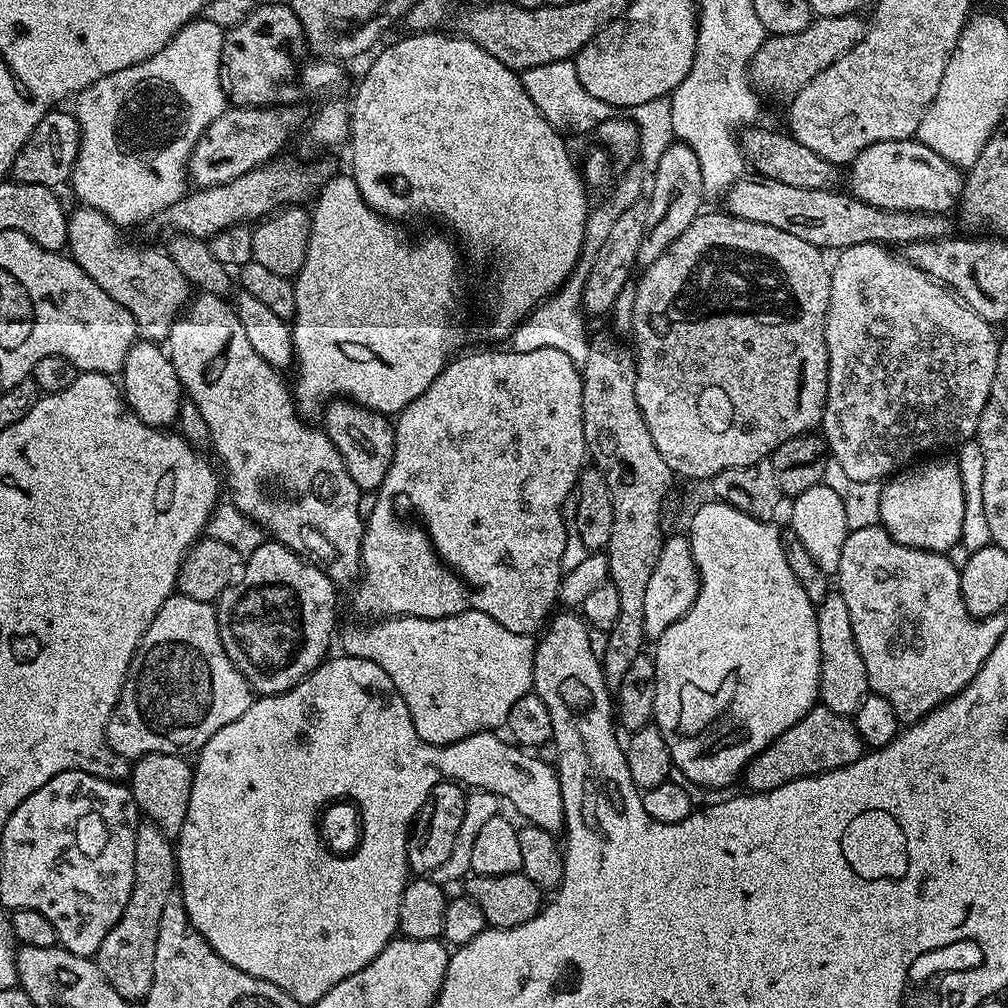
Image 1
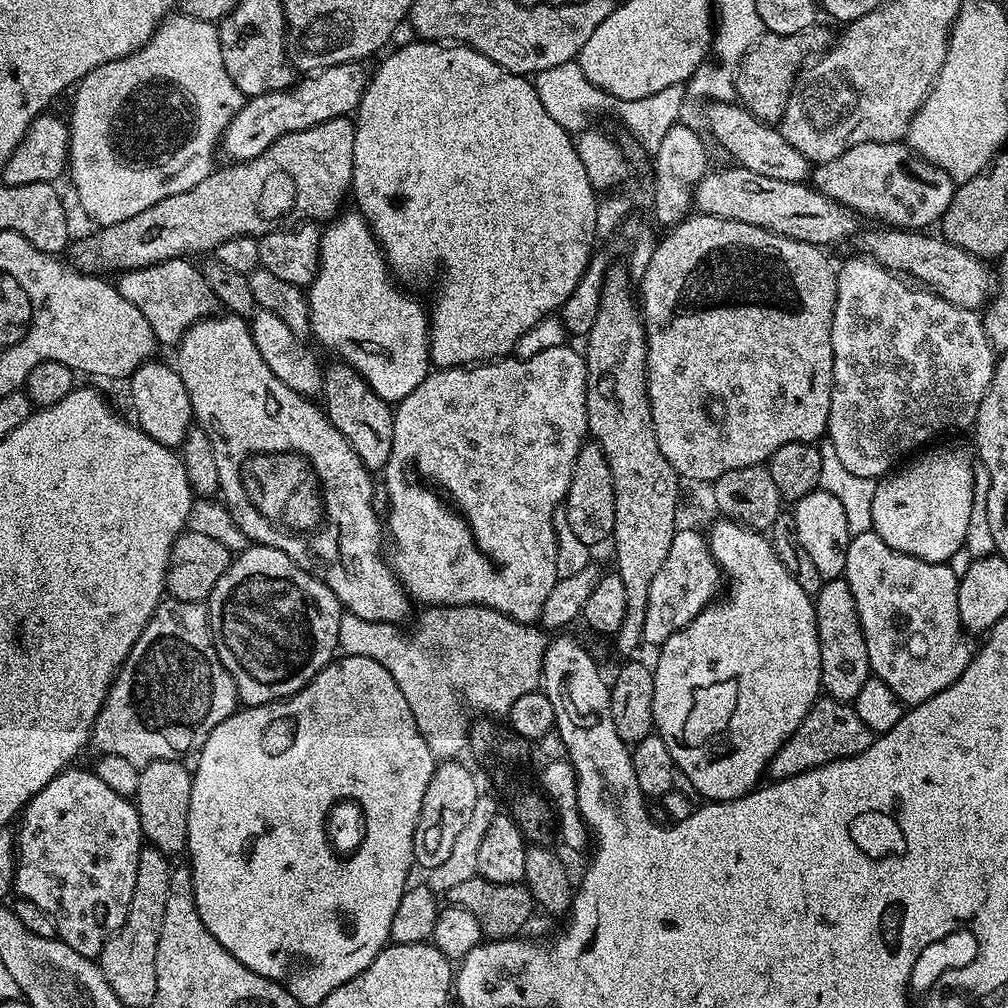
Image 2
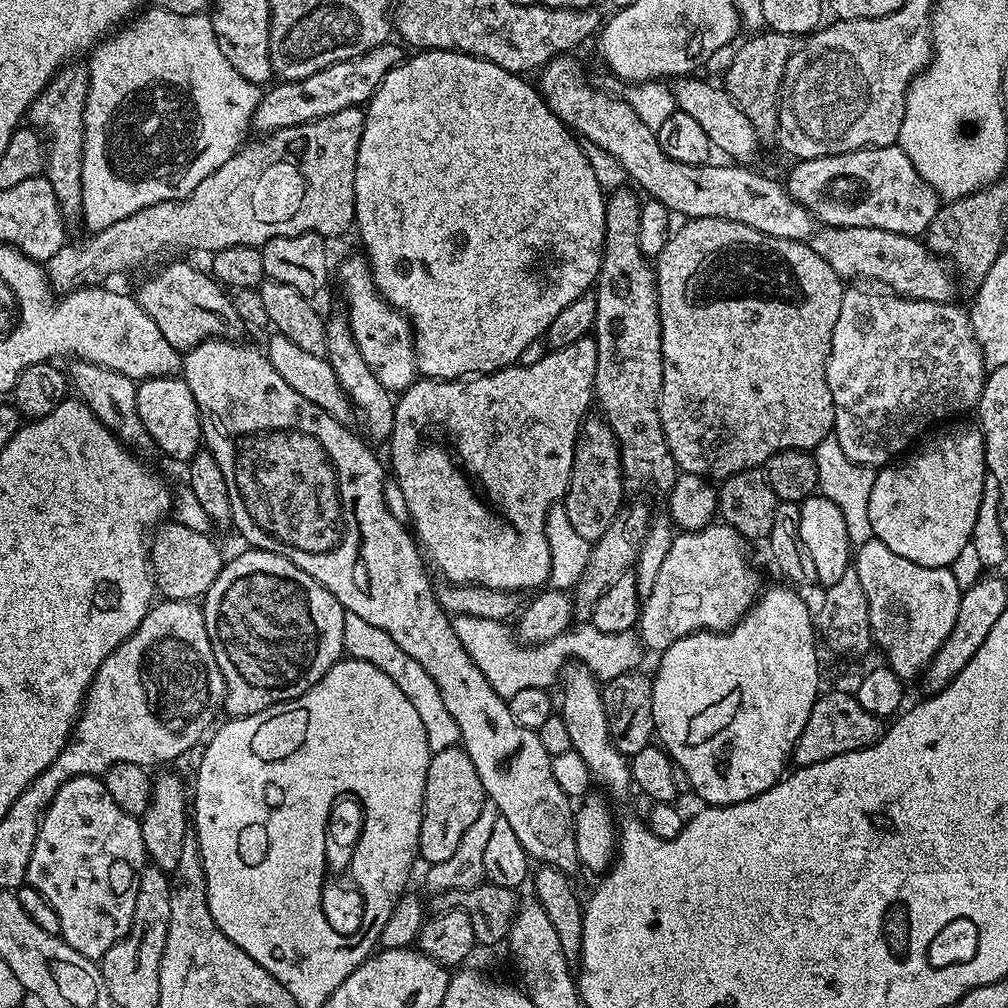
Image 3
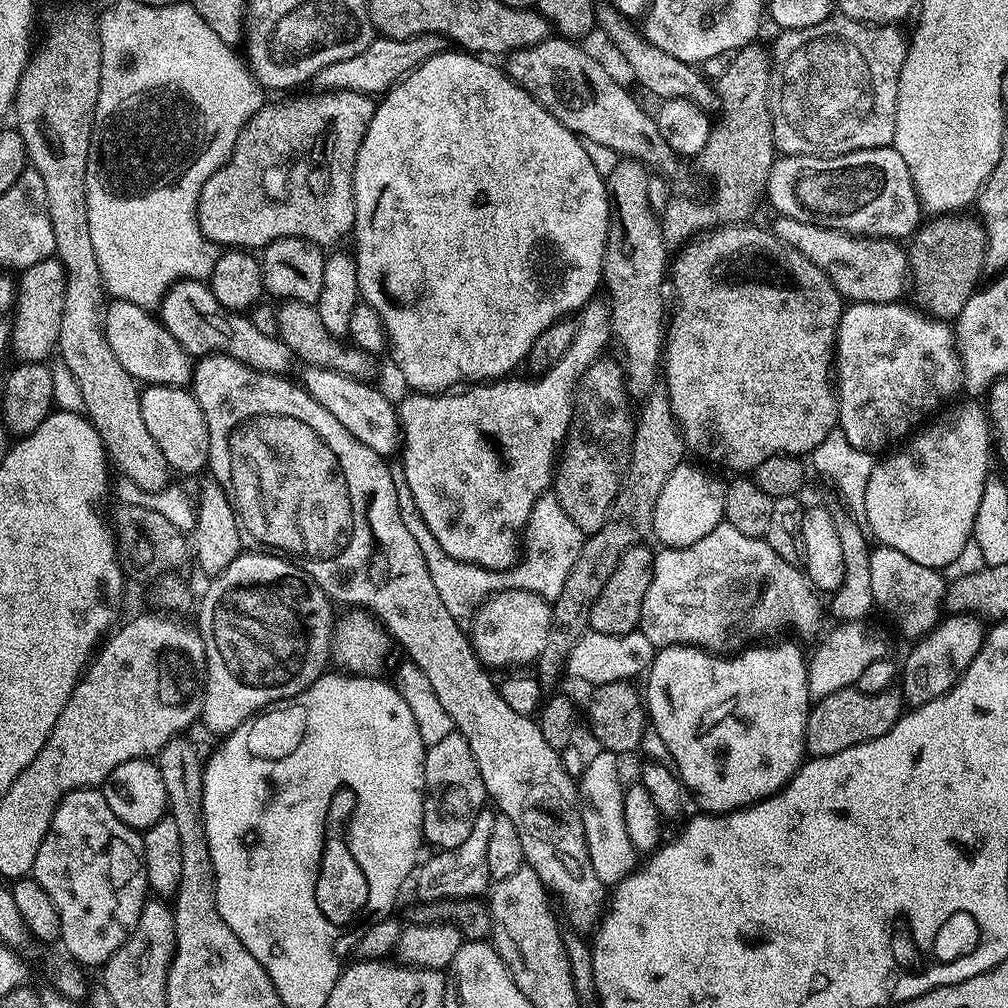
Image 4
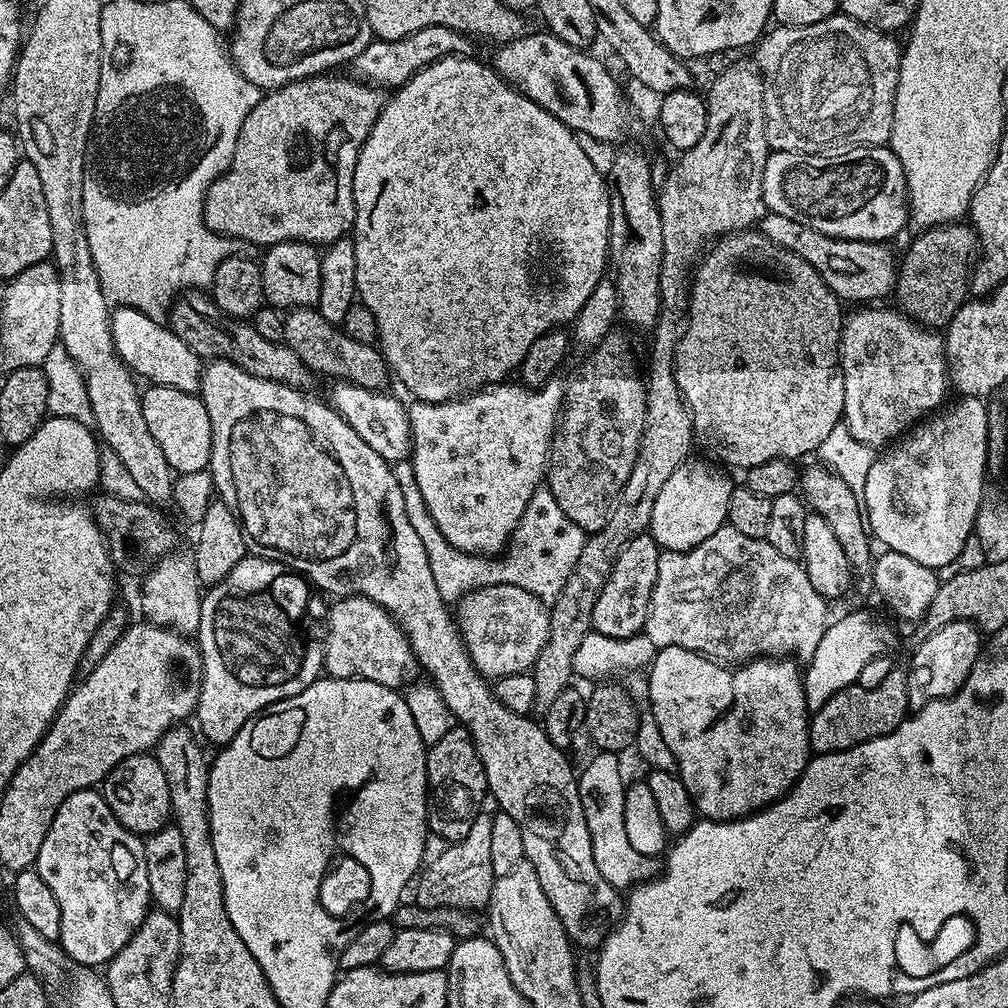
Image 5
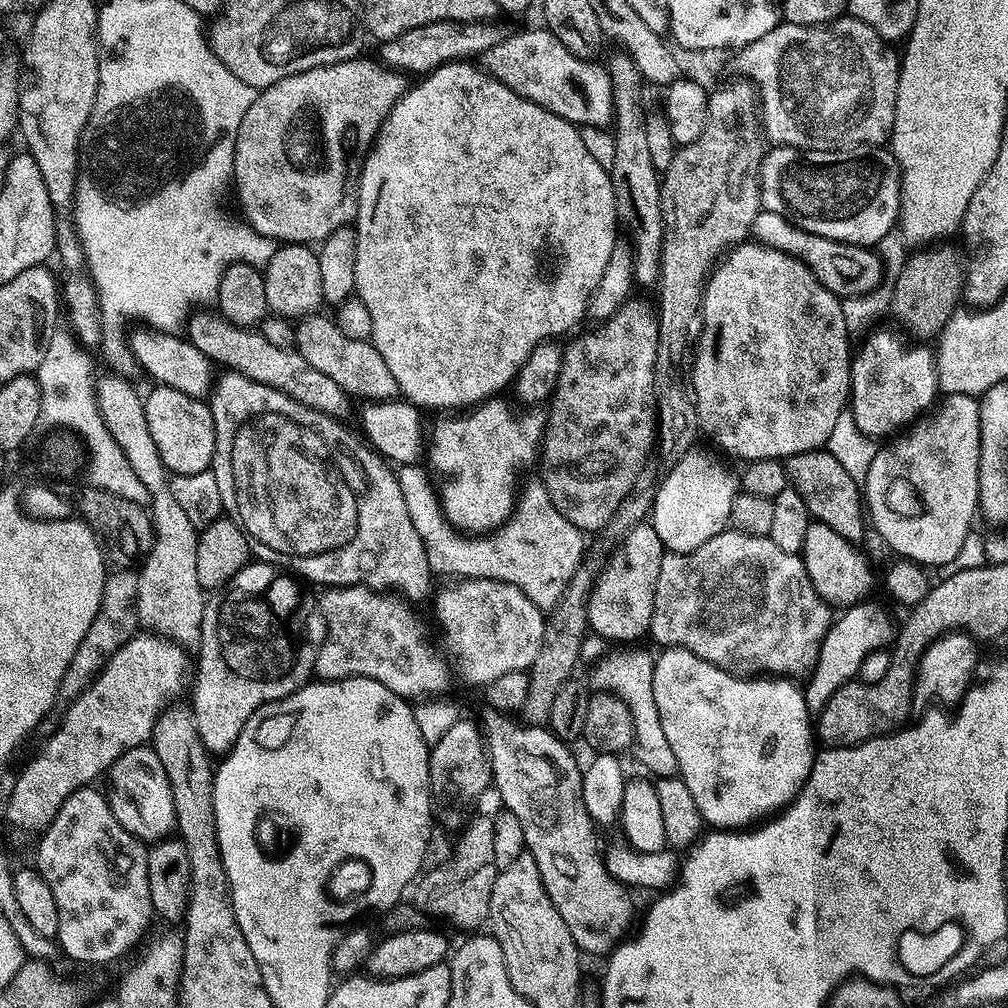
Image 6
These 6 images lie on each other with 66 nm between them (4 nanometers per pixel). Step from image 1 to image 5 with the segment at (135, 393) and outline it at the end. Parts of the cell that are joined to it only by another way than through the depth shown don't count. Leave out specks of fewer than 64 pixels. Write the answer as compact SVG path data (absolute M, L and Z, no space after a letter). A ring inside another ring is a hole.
M152 384L148 389L144 388L140 397L143 417L146 418L147 429L151 437L158 442L159 449L165 454L173 473L202 471L209 467L212 459L212 435L210 434L210 414L206 414L206 406L199 395L174 390L170 386Z

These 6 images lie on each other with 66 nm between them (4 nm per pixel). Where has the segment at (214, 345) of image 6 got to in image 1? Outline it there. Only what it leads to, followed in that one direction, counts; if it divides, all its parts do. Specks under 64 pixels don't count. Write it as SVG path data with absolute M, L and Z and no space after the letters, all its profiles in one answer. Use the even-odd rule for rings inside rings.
M76 206L68 212L67 251L80 269L89 276L118 306L130 310L139 335L153 342L167 341L172 324L189 303L190 285L186 274L174 266L167 251L135 248L121 229L106 214L93 208Z

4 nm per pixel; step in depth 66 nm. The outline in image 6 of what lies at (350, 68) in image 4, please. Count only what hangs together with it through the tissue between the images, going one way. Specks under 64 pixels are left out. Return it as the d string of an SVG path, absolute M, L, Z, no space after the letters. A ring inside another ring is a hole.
M443 20L430 22L426 26L414 26L414 30L398 34L398 38L383 41L379 45L378 56L383 63L405 74L427 74L438 70L444 64L468 62L473 58L483 57L484 52L490 50L490 46L502 42L510 35L510 28L496 23L492 20Z

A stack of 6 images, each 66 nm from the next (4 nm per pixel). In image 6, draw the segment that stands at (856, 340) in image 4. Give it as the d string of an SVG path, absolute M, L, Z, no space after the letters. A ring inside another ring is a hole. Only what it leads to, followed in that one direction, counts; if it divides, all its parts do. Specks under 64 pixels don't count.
M873 331L868 341L852 357L852 391L850 393L850 411L858 430L873 438L891 437L908 427L914 420L919 420L933 407L938 396L936 382L936 357L928 346L907 348L892 332Z

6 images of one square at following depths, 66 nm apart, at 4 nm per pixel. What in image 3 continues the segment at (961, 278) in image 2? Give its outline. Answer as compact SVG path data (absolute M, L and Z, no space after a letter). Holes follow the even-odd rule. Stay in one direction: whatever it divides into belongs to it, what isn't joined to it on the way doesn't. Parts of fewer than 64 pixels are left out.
M822 226L813 231L810 243L814 254L823 258L833 268L834 274L838 274L845 282L877 280L880 283L877 285L898 296L909 296L912 300L929 300L935 304L951 304L957 299L955 296L958 284L954 279L953 269L941 257L934 255L923 239L870 226Z

